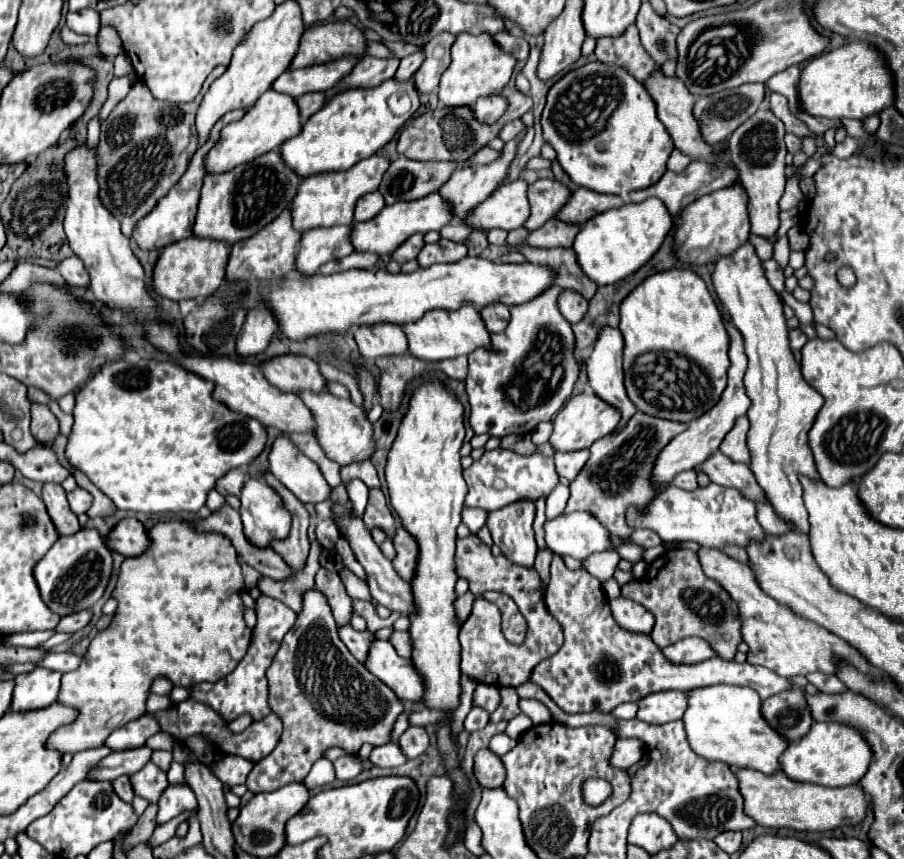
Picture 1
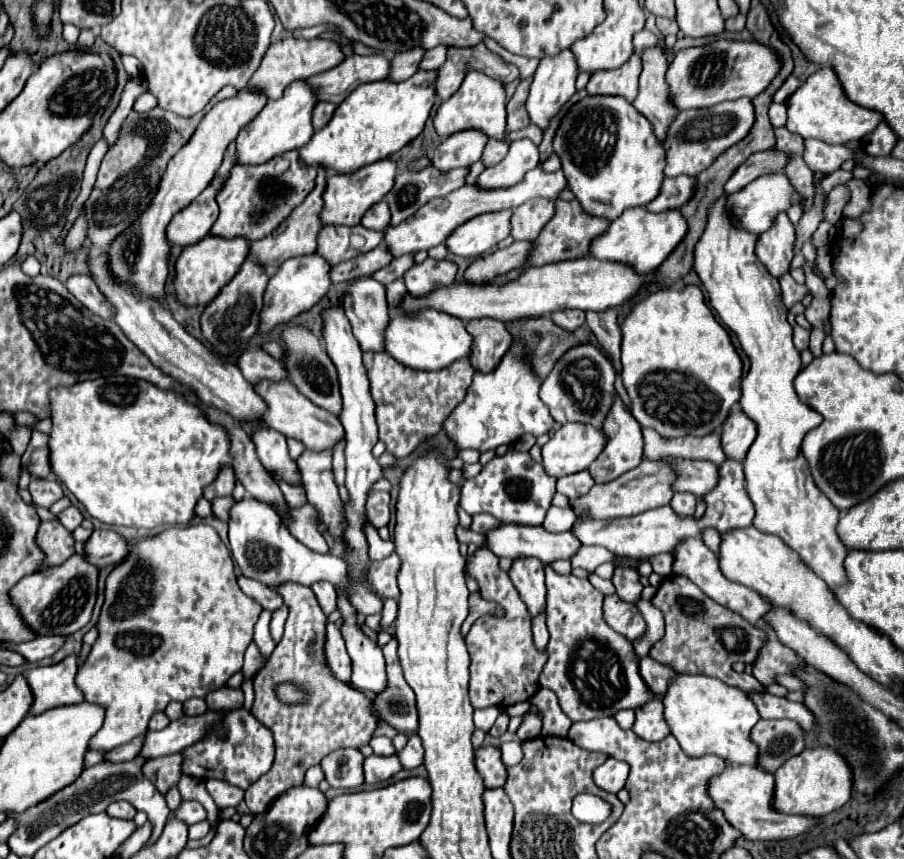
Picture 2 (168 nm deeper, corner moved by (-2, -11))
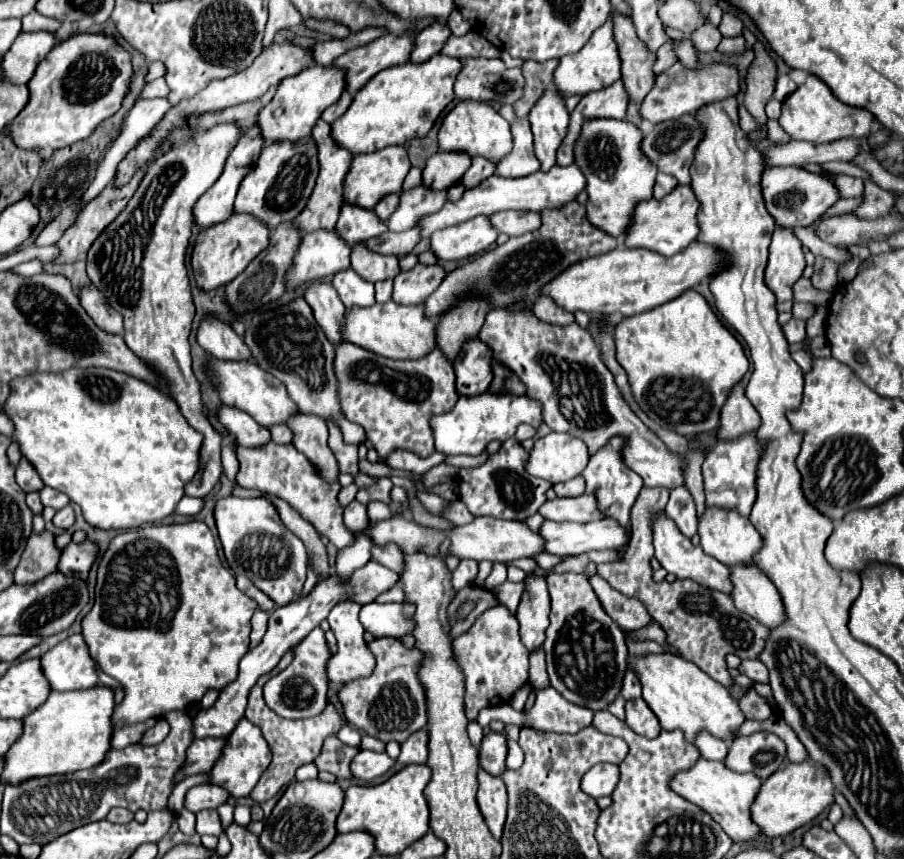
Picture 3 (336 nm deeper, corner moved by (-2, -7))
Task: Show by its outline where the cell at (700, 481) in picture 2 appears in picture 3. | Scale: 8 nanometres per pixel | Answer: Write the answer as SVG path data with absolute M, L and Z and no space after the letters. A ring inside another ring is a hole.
M494 309L488 313L486 323L480 331L480 339L484 339L484 343L490 345L490 349L494 351L494 357L498 361L502 361L506 367L510 367L528 387L526 395L532 399L538 399L544 403L544 421L550 425L552 431L566 431L572 433L574 437L580 437L586 441L590 455L600 449L602 445L606 445L606 441L614 435L626 435L628 437L628 445L624 451L624 459L626 465L632 467L642 479L646 487L666 487L666 489L674 489L684 485L684 455L678 455L674 451L670 451L664 441L660 441L660 437L656 437L654 431L650 431L634 413L632 409L626 405L626 401L622 399L612 373L608 371L608 367L602 363L600 357L600 349L594 343L592 335L582 329L578 323L574 325L566 325L566 327L558 327L558 325L550 325L550 323L542 323L538 321L532 311L508 311L508 309Z

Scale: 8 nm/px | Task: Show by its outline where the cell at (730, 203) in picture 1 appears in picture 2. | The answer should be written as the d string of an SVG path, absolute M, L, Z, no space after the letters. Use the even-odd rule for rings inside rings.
M784 173L778 175L764 175L758 177L756 181L752 181L750 185L746 185L742 191L732 193L728 197L728 207L732 209L734 221L752 233L764 233L774 225L774 219L778 213L786 213L790 205L800 205L802 203L802 195L790 185L788 177Z

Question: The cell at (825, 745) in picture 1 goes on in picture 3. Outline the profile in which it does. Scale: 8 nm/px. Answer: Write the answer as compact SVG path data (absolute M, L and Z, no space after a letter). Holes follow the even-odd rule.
M810 759L802 763L788 761L762 783L756 801L752 803L752 819L768 837L788 835L794 829L816 819L824 809L828 809L834 803L834 793L836 787L824 765L816 765Z

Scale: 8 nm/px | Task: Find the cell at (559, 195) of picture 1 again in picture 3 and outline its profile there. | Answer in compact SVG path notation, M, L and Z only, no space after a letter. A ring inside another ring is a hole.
M500 211L496 215L492 215L492 225L496 225L496 229L500 233L506 233L510 237L516 235L524 235L530 231L538 231L542 225L542 217L538 211Z

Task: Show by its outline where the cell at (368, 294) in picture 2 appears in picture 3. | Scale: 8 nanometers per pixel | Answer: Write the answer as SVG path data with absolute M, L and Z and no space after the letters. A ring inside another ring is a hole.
M352 269L336 273L332 285L334 285L334 289L338 291L342 303L348 309L352 309L352 307L370 307L370 305L376 303L374 285L370 281L364 281Z

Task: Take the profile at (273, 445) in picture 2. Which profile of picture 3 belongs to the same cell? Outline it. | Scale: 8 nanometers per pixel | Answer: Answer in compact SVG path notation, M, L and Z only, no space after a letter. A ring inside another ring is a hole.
M222 405L218 411L218 419L224 429L236 437L238 445L242 447L262 447L272 441L272 435L266 427L258 425L248 413Z

